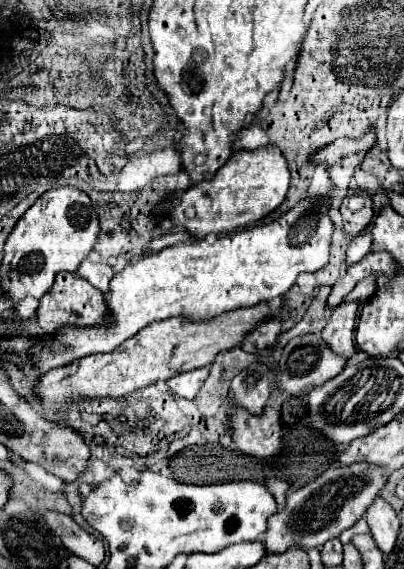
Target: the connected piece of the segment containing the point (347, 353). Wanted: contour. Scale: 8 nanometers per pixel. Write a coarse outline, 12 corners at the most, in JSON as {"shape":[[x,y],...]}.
{"shape":[[359,301],[331,309],[323,339],[343,357],[353,357]]}

